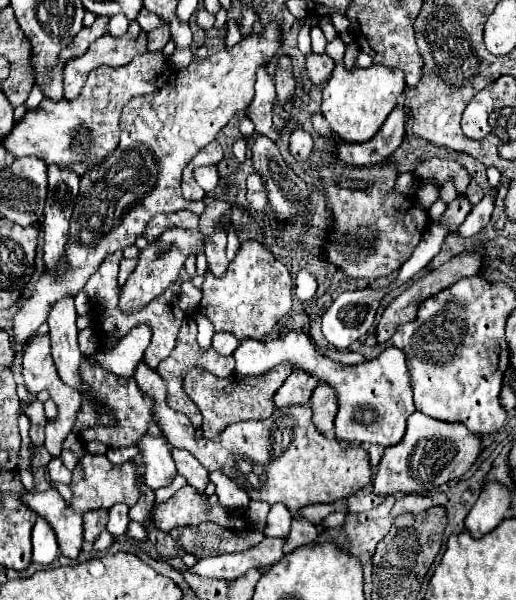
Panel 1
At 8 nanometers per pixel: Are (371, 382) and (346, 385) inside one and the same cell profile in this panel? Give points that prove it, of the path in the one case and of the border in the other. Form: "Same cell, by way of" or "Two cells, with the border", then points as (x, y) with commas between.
Same cell, by way of (359, 382)

